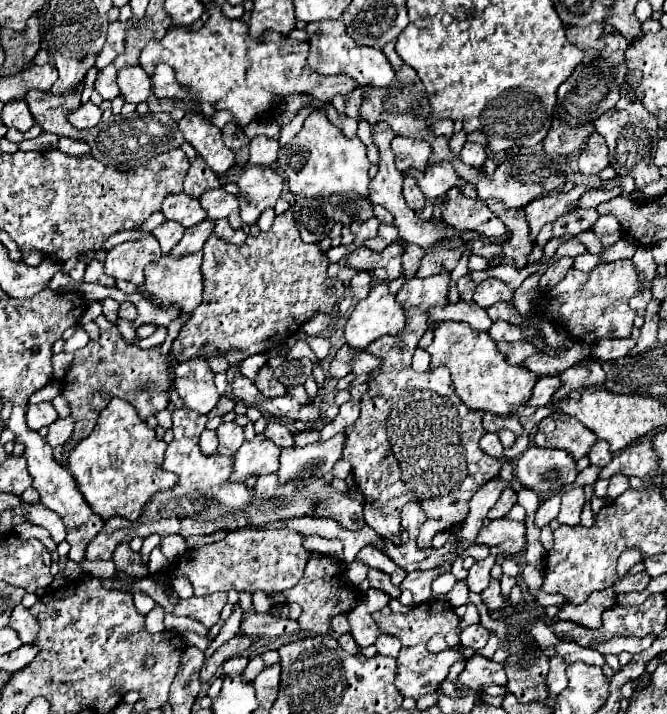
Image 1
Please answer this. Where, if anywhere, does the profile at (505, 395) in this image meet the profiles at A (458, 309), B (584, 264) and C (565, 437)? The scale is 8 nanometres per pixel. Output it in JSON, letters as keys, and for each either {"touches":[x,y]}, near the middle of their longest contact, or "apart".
{"A":{"touches":[465,322]},"B":"apart","C":"apart"}

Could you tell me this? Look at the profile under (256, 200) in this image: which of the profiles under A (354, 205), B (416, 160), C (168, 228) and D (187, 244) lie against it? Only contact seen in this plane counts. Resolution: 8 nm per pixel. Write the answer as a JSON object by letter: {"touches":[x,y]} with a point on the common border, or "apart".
{"A":{"touches":[279,172]},"B":"apart","C":"apart","D":"apart"}

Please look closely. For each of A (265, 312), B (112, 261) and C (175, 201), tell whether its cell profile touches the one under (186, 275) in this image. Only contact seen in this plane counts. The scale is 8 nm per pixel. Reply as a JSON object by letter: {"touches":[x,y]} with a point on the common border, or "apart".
{"A":{"touches":[203,282]},"B":{"touches":[146,267]},"C":"apart"}

